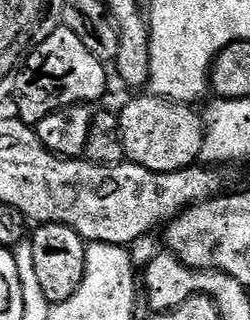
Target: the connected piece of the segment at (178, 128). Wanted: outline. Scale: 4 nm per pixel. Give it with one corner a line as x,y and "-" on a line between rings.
146,96
147,98
135,98
127,102
123,110
118,111
119,127
121,128
121,140
126,161
135,162
141,168
149,168
149,172
158,174
172,174
178,170
186,170
187,167
196,165
203,153
203,136
205,122
190,105
173,102
170,98
158,96

